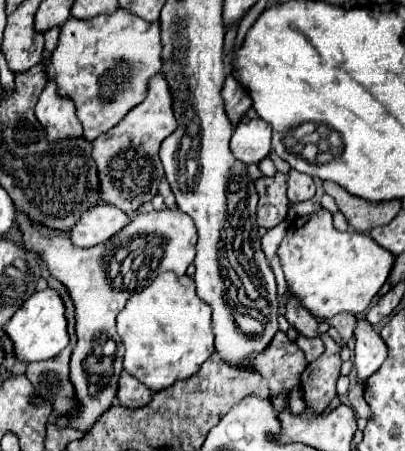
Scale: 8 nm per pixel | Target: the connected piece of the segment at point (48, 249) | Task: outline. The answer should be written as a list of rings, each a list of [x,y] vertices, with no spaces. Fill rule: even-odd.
[[[176,209],[150,213],[138,211],[138,215],[106,243],[80,249],[74,247],[68,237],[42,235],[32,227],[34,223],[22,211],[16,211],[16,223],[22,233],[22,249],[40,255],[50,275],[62,281],[74,301],[78,343],[72,351],[70,375],[76,387],[76,395],[80,395],[80,403],[84,403],[84,411],[80,411],[80,419],[76,419],[76,423],[88,431],[96,419],[112,405],[118,377],[122,373],[124,345],[116,333],[116,315],[124,309],[126,301],[134,293],[140,293],[144,287],[148,287],[160,273],[186,273],[196,255],[196,227],[188,215],[180,215]],[[108,265],[118,265],[118,275],[114,279],[108,277]]]

